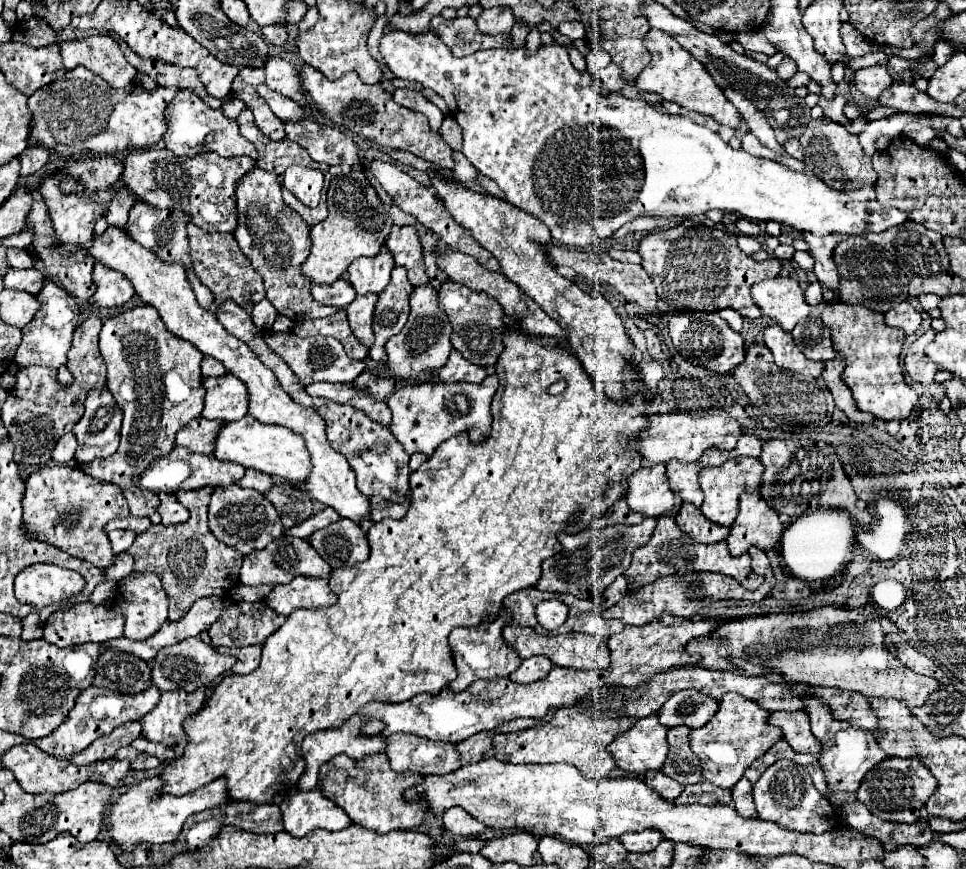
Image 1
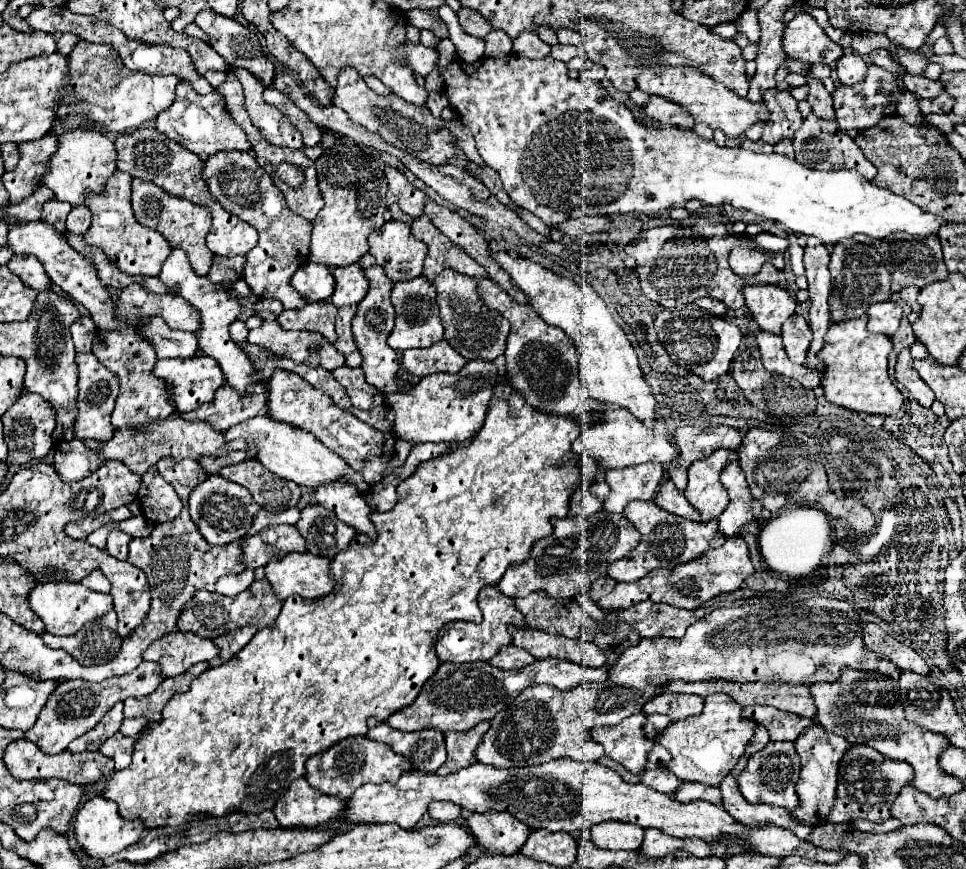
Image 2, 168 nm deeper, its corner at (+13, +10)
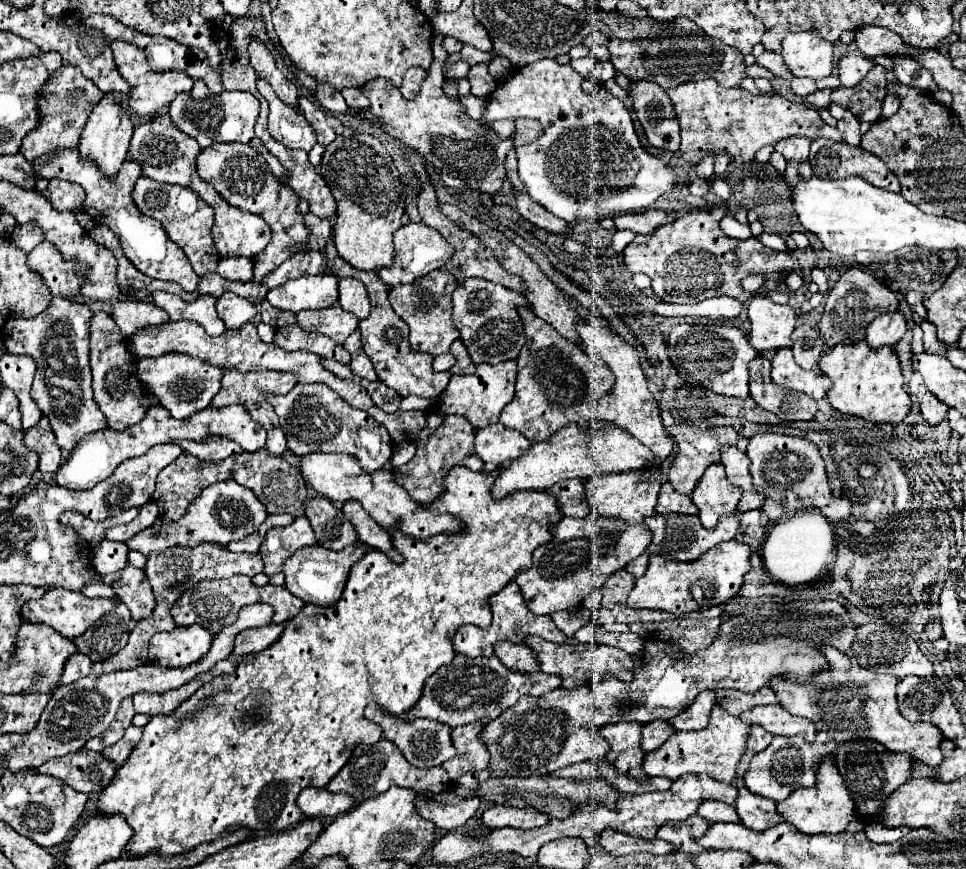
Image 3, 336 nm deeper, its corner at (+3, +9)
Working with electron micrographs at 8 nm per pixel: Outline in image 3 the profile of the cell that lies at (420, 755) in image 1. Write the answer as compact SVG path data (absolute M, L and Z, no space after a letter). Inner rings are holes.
M370 703L366 707L366 717L370 721L374 721L376 725L382 727L382 733L386 739L390 739L392 743L398 745L398 749L402 751L402 755L406 757L406 761L414 767L434 767L434 765L442 765L444 761L448 761L450 757L454 757L454 745L450 741L450 727L438 723L438 721L430 721L430 719L418 719L418 721L404 721L398 715L388 713L386 709L382 709L378 703Z

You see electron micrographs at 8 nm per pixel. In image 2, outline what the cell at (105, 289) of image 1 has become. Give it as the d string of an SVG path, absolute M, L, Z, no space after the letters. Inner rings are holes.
M116 170L108 178L108 184L100 194L90 194L86 198L86 206L92 212L92 226L84 234L84 240L90 246L100 248L108 256L108 260L126 274L156 276L166 256L170 254L170 246L156 230L144 228L142 224L136 222L130 206L130 182L132 182L132 176Z

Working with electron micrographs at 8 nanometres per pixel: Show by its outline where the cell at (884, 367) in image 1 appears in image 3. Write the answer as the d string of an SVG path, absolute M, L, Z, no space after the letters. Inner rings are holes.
M866 341L854 345L836 345L818 359L818 369L832 381L832 389L826 393L830 405L844 415L862 417L872 423L896 425L910 413L910 397L902 389L904 381L900 361L892 347L872 349L866 345Z

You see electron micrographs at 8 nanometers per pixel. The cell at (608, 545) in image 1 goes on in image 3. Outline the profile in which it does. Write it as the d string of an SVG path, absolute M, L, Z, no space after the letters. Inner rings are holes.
M590 513L586 519L562 517L550 525L552 539L540 545L532 555L532 567L516 577L526 605L536 615L550 615L582 605L594 589L602 587L610 573L624 569L632 559L644 553L652 541L652 533L644 523L628 525L622 519Z

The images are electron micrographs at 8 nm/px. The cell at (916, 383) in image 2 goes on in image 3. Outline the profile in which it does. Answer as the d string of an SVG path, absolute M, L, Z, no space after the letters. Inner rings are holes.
M910 385L910 394L917 398L920 413L930 427L944 421L948 413L948 405L942 405L942 401L938 401L924 385Z

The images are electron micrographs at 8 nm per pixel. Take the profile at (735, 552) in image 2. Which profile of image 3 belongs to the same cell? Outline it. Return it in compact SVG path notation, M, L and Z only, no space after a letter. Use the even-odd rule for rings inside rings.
M724 541L714 549L706 551L700 559L692 563L680 561L662 561L654 555L648 561L648 569L642 579L636 581L628 597L632 609L660 609L676 617L682 617L692 611L704 611L708 607L726 603L742 587L744 575L750 571L750 547L740 541Z

